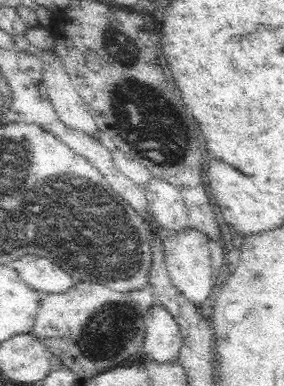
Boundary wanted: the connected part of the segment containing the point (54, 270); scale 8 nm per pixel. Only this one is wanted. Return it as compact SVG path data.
M26 254L14 262L14 268L20 278L34 290L64 292L72 286L72 278L62 268L54 266L50 260L40 256L30 258L30 254Z

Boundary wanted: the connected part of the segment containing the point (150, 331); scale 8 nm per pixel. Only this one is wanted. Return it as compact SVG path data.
M157 304L142 316L145 324L145 337L137 361L172 363L179 357L183 338L178 323L164 306Z

